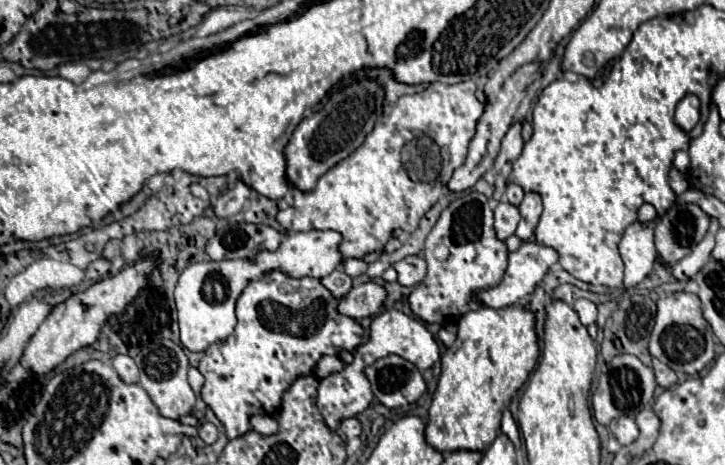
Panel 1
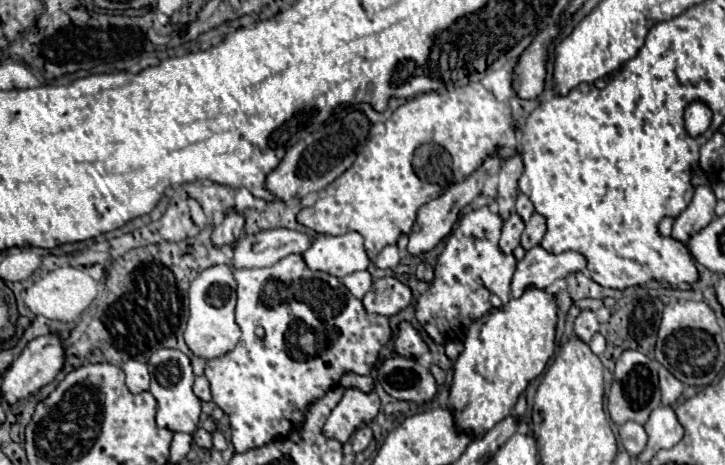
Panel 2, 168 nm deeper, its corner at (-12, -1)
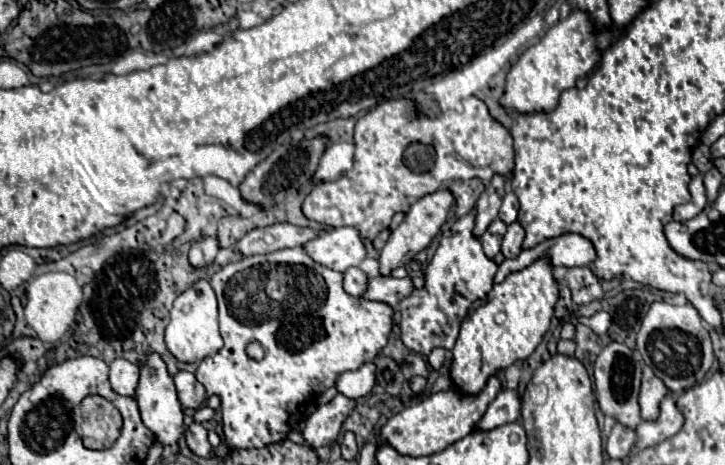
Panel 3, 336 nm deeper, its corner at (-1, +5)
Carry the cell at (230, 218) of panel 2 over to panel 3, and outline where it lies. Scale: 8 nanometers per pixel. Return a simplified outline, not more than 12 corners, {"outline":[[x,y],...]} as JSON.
{"outline":[[201,238],[189,250],[193,268],[207,268],[219,252],[217,238]]}

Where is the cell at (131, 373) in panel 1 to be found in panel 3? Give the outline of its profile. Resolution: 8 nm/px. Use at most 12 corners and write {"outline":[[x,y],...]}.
{"outline":[[125,358],[109,366],[111,388],[119,396],[135,396],[139,366]]}

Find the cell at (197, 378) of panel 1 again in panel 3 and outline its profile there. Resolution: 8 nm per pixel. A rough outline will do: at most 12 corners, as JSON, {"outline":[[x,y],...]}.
{"outline":[[195,374],[173,376],[183,408],[197,410],[207,394]]}

